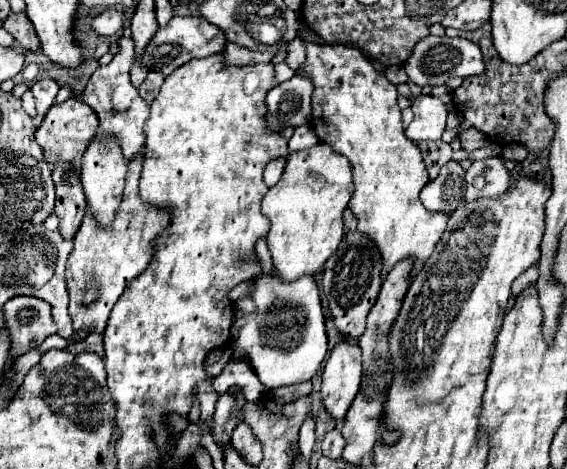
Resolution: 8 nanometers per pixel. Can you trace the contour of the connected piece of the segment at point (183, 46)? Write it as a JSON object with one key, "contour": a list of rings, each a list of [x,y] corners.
{"contour":[[[174,16],[172,22],[168,22],[168,26],[158,28],[156,38],[152,38],[152,42],[148,44],[148,50],[144,52],[144,64],[148,66],[148,70],[162,72],[164,76],[168,76],[180,64],[186,64],[194,58],[206,58],[212,54],[220,54],[226,44],[228,44],[226,36],[216,26],[212,26],[208,20],[194,18],[194,16]]]}

